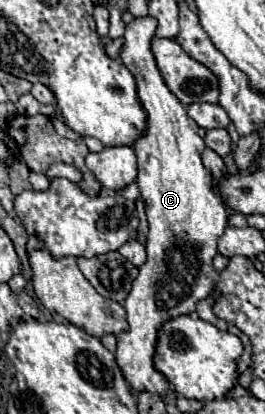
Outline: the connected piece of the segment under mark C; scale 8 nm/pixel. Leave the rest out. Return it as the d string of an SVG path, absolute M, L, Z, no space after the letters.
M152 16L134 18L126 26L126 44L120 52L122 64L136 78L138 100L148 116L142 140L134 142L134 152L138 156L136 184L148 218L148 236L144 244L148 260L140 268L134 288L124 302L130 330L118 336L116 362L132 390L164 398L170 386L152 366L156 332L168 318L194 312L196 302L210 294L218 278L212 258L218 252L216 242L226 230L228 212L220 196L212 192L212 174L200 160L206 146L198 136L198 126L186 116L186 108L166 88L160 70L156 68L156 60L150 50L154 32L156 20Z

